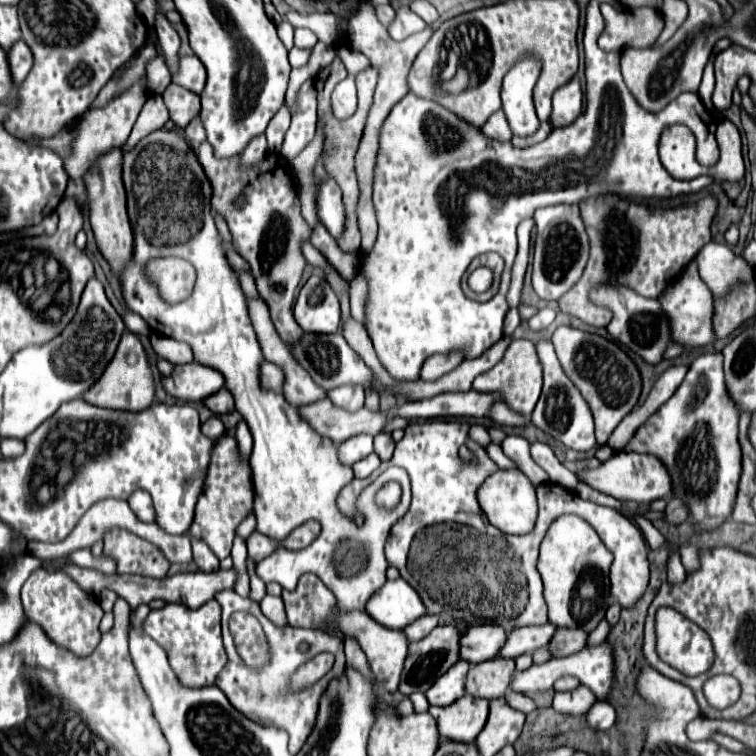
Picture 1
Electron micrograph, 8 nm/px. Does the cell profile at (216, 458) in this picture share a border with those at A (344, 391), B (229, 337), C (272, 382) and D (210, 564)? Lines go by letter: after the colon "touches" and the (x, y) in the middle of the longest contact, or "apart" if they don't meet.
A: apart
B: touches (252, 484)
C: apart
D: touches (207, 546)

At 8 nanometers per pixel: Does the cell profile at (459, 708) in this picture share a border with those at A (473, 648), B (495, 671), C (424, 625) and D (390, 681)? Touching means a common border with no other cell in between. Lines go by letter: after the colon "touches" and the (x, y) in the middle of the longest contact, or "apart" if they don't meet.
A: apart
B: touches (478, 696)
C: apart
D: apart

